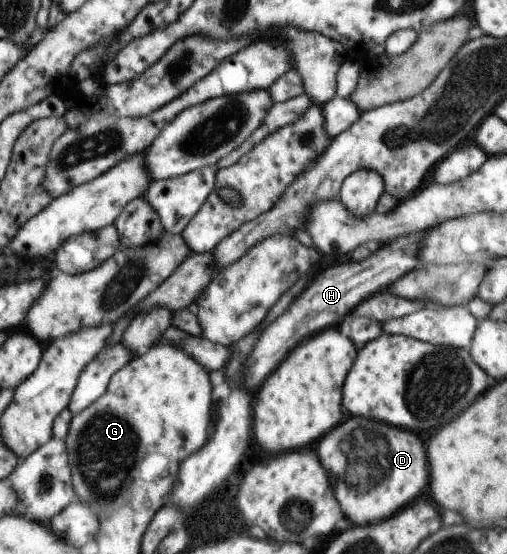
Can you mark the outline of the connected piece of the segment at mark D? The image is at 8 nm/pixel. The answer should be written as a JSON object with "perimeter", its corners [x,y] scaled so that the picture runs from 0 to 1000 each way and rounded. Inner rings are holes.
{"perimeter":[[[686,755],[682,762],[675,762],[667,773],[659,773],[655,780],[647,780],[631,798],[627,798],[627,827],[639,834],[643,848],[655,859],[655,874],[659,874],[659,895],[675,913],[679,933],[686,931],[698,946],[726,946],[726,942],[746,942],[746,939],[773,933],[793,917],[822,903],[828,888],[836,884],[836,877],[844,874],[844,838],[840,838],[840,812],[832,794],[793,773],[777,773],[765,765],[750,765],[738,758],[722,758],[722,755]],[[710,845],[722,848],[718,856],[706,852],[710,859],[710,877],[706,870],[698,874],[698,859],[694,852]]]}

